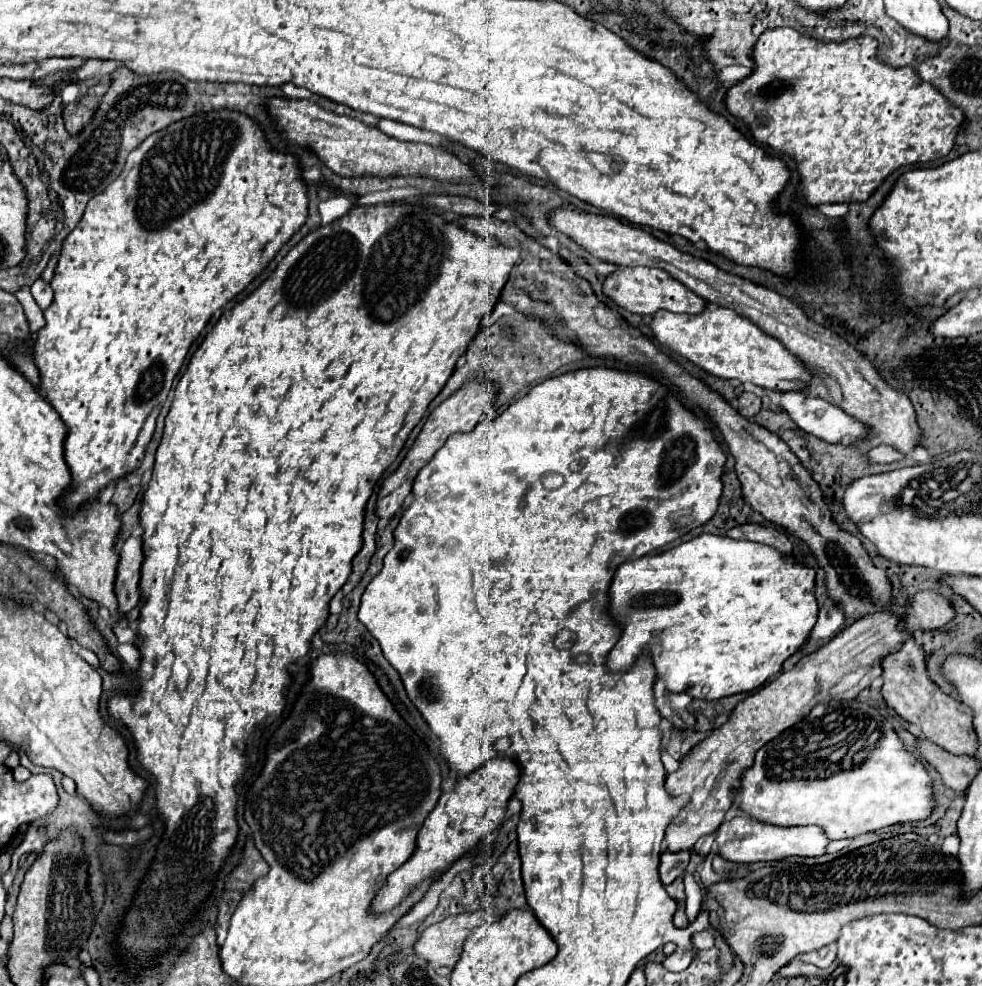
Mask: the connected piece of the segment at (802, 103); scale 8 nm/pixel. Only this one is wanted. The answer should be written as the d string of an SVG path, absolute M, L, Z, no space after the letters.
M774 28L774 30L766 30L756 46L754 46L754 52L752 52L752 60L754 60L754 68L752 72L740 80L738 84L730 86L726 90L726 108L732 116L740 118L742 122L748 124L750 128L750 134L754 136L756 142L772 148L774 152L780 152L780 154L786 154L790 156L792 160L796 160L796 166L798 166L798 174L800 174L800 184L798 184L798 194L804 202L812 204L812 206L818 206L818 204L834 204L834 202L866 202L868 196L882 184L882 180L894 172L896 168L900 166L908 166L908 164L924 164L924 162L934 162L942 156L946 156L952 146L954 146L954 138L956 138L956 132L964 120L962 116L962 110L960 108L954 108L950 104L950 100L946 100L932 84L924 84L916 74L914 70L910 68L890 68L882 62L876 60L876 48L878 48L878 42L870 36L862 36L862 38L854 38L854 40L846 40L842 44L838 42L830 42L830 44L824 44L824 42L816 42L812 38L806 38L802 34L798 34L794 28Z

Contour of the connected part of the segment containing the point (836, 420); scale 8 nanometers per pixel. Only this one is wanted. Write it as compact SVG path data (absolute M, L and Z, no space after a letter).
M780 392L780 404L804 432L832 444L846 440L854 444L868 432L864 424L822 398L800 396L798 392Z

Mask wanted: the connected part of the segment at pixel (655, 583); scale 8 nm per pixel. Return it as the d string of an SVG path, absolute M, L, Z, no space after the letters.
M700 534L676 548L620 564L608 590L606 612L620 628L620 640L606 658L610 672L634 668L636 660L648 654L654 670L658 668L656 674L666 678L668 692L686 692L692 698L718 700L756 690L770 676L780 672L786 658L802 648L818 618L814 570L784 558L770 546Z

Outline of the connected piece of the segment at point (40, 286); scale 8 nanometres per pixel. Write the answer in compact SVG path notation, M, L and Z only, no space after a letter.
M36 280L32 286L32 296L38 306L50 306L52 304L52 288L44 280Z

